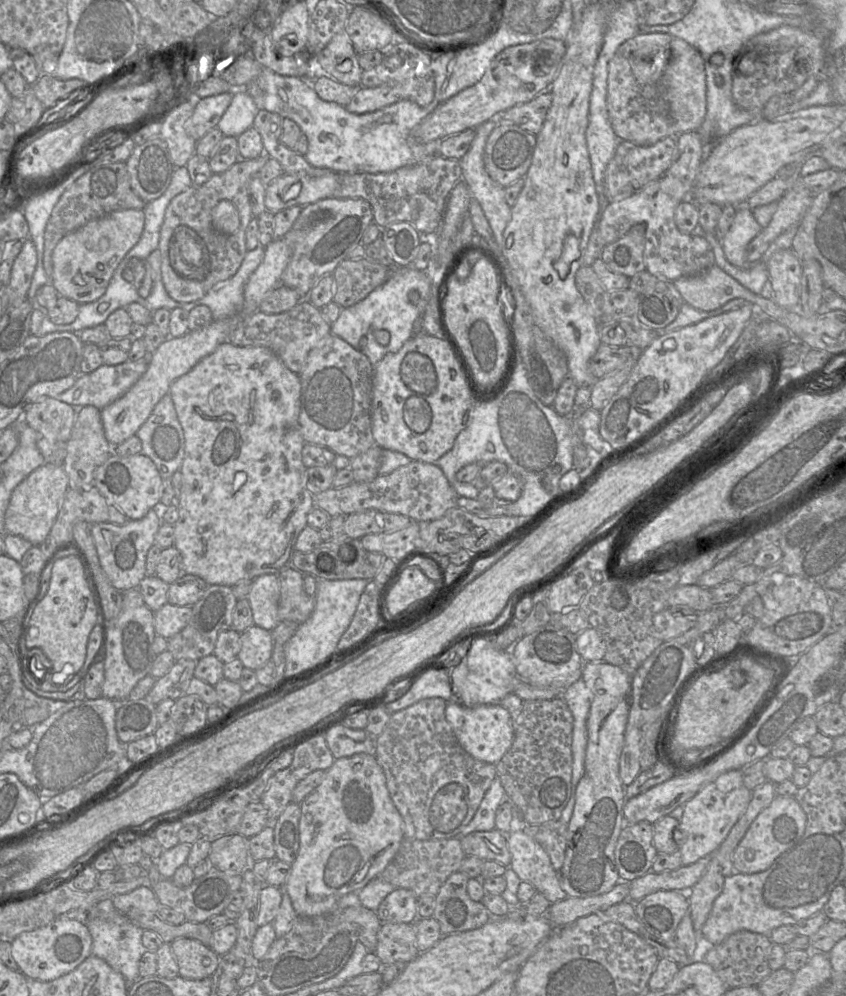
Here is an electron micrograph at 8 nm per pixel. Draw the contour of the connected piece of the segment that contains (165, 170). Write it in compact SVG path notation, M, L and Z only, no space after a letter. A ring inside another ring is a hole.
M160 137L135 145L125 163L132 190L146 203L166 191L175 169L168 146Z

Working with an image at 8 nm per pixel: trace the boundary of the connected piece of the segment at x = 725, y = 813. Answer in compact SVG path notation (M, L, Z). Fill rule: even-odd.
M731 770L704 786L683 805L678 839L683 866L691 865L707 855L713 855L744 814L750 802L751 793L752 791L744 785L742 771Z

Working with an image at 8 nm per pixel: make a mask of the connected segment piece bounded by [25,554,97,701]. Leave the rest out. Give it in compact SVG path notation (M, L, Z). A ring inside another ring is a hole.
M72 554L54 561L51 570L48 591L35 606L27 625L26 648L39 648L45 661L38 660L52 670L53 684L62 687L60 691L42 691L33 689L36 694L45 698L70 700L79 688L72 684L72 675L84 664L88 637L97 623L95 602L87 587L83 569L79 560Z

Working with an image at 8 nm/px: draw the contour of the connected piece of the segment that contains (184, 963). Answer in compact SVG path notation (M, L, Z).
M177 938L171 943L179 976L190 980L210 978L219 964L219 955L210 947L191 938Z

